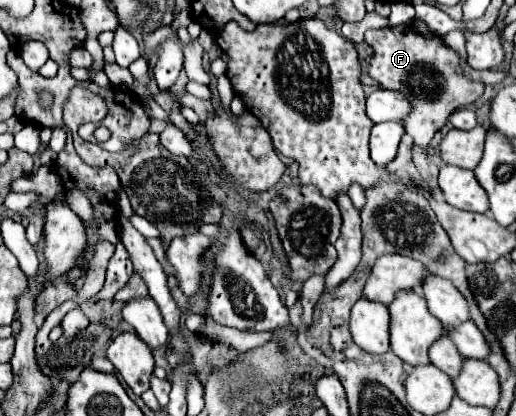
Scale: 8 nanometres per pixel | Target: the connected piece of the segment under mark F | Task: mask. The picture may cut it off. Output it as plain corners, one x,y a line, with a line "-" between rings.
411,20
405,26
367,30
365,42
373,48
369,74
387,90
399,90
411,98
411,114
403,120
407,134
417,146
429,146
433,134
443,128
449,114
475,102
483,94
483,84
471,82
459,68
459,56
443,44
423,22

